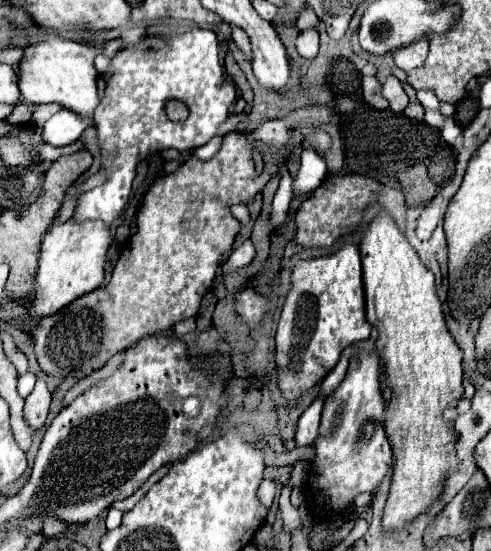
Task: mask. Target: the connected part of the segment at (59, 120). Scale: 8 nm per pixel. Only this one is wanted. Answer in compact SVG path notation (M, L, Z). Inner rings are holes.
M62 109L44 123L44 141L54 147L70 145L78 141L84 129L88 129L90 125L92 125L90 119L76 115L70 109Z

